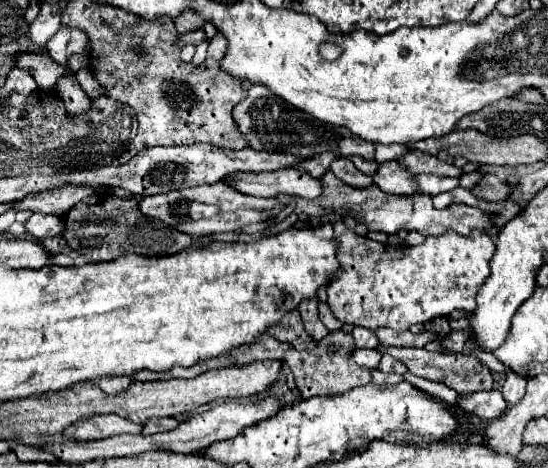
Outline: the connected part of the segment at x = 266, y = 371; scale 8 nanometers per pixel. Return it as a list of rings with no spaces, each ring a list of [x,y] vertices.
[[[253,361],[241,367],[225,367],[211,369],[193,379],[165,379],[165,381],[147,381],[147,383],[131,383],[129,389],[117,395],[117,415],[133,421],[145,423],[151,417],[181,417],[183,413],[195,411],[199,405],[207,405],[211,401],[239,399],[251,397],[271,389],[283,371],[283,361]]]

